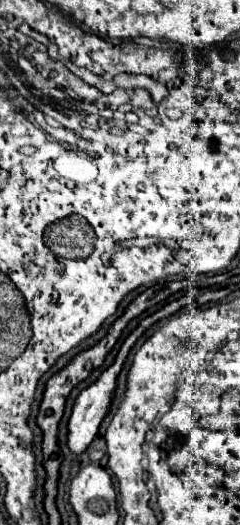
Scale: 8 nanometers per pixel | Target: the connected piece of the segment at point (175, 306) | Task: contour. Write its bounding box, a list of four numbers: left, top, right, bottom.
[69,294,191,455]

